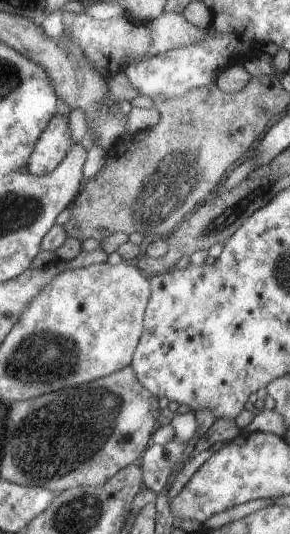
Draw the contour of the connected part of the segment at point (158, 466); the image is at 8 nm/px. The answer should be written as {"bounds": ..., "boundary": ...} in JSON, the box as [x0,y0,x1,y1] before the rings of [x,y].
{"bounds":[140,437,190,494],"boundary":[[[172,437],[164,445],[150,444],[148,450],[142,454],[140,465],[144,471],[145,487],[160,494],[164,489],[172,469],[176,467],[190,441],[180,441]]]}

